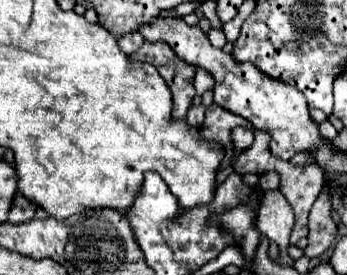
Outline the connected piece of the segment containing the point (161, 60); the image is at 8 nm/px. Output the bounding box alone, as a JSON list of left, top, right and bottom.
[130,40,196,120]

